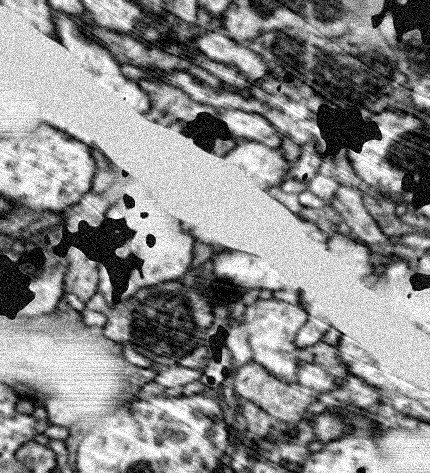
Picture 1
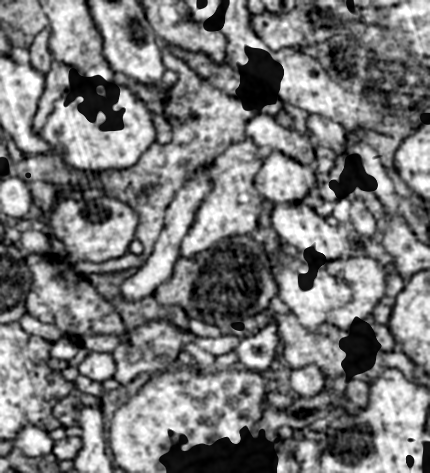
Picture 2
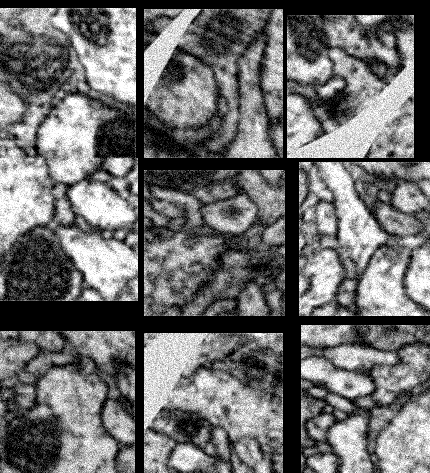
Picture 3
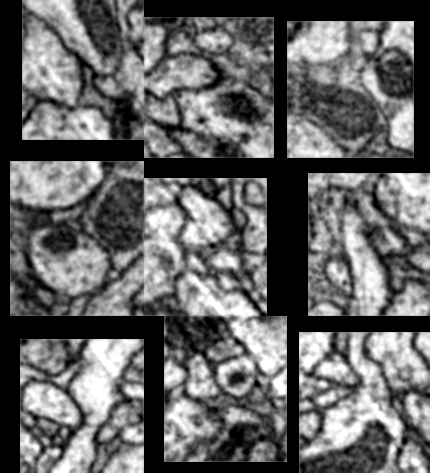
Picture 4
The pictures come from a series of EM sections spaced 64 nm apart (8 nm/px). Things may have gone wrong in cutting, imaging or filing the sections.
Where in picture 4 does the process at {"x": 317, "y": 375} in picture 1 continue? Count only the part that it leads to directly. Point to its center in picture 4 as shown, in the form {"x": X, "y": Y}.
{"x": 277, "y": 344}

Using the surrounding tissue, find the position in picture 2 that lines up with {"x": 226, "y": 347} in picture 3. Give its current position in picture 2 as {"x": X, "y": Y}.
{"x": 318, "y": 29}

